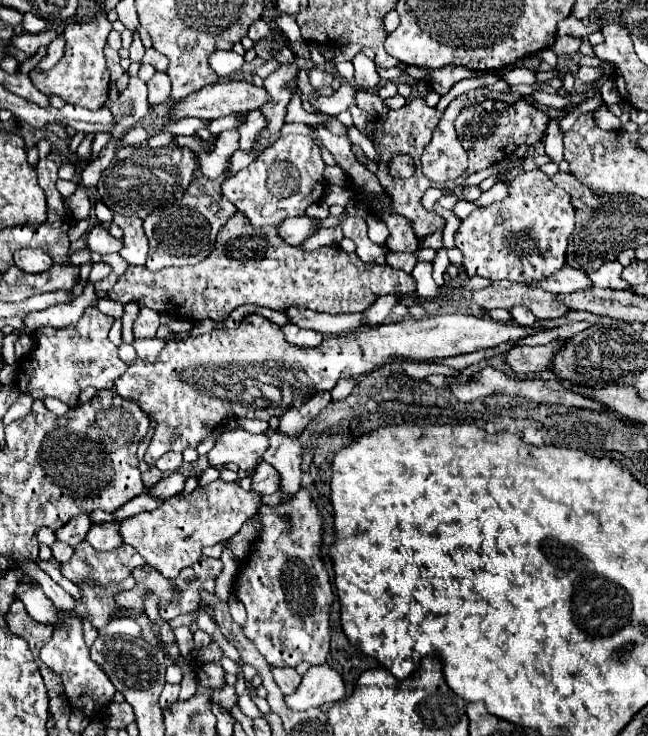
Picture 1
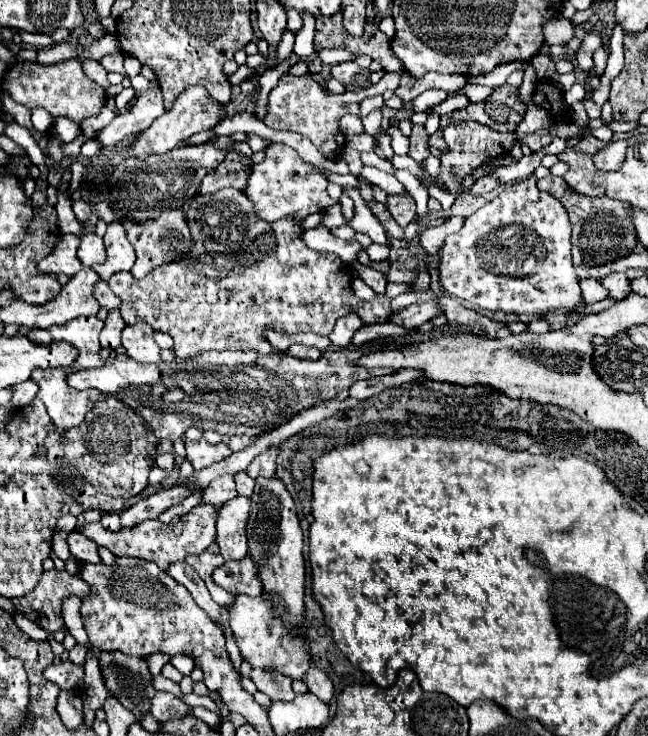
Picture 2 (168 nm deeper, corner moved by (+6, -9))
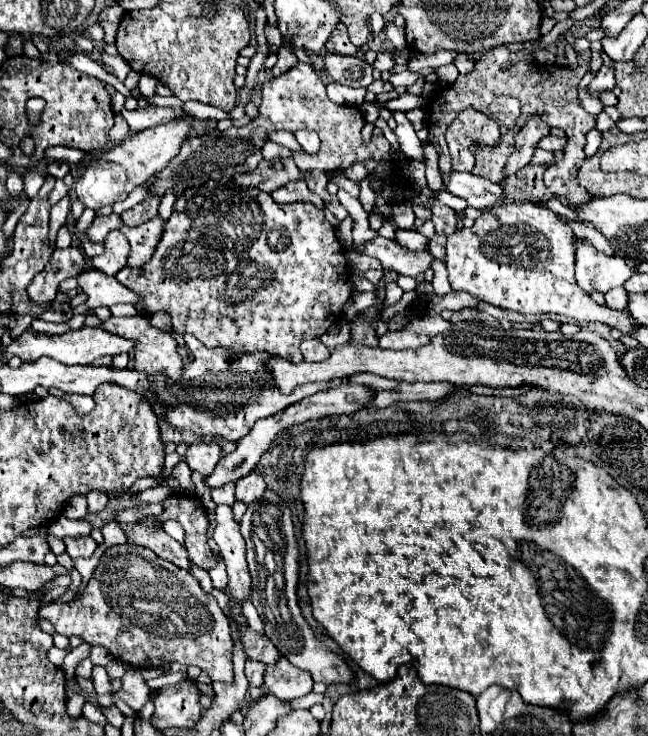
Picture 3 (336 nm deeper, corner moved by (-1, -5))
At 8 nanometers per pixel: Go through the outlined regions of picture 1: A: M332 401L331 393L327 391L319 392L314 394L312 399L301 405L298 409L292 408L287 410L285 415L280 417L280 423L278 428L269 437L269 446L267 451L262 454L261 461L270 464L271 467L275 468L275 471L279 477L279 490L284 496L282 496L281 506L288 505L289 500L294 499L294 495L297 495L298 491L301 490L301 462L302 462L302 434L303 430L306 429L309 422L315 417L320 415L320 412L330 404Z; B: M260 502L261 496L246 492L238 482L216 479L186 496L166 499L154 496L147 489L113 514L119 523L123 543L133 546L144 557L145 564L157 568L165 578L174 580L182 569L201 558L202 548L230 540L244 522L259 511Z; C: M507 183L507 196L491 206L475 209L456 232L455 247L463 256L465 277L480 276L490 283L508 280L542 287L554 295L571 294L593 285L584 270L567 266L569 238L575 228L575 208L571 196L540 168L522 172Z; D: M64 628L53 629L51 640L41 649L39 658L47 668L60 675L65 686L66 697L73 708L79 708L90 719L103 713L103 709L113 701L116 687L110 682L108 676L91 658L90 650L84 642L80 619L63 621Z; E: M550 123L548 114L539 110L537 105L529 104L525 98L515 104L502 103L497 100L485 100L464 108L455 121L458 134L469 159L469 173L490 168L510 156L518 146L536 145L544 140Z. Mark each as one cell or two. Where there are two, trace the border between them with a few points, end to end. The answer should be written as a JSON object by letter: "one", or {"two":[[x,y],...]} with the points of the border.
{"A":{"two":[[276,431],[281,431],[287,435],[301,436]]},"B":{"two":[[164,501],[152,510],[141,511],[118,522]]},"C":{"two":[[566,264],[547,278],[528,284]]},"D":"one","E":"one"}

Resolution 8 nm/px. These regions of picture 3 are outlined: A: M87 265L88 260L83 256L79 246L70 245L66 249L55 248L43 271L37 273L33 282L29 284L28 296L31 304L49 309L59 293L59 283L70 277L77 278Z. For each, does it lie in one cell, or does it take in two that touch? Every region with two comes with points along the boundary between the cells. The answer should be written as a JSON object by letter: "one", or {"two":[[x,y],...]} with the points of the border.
{"A":"one"}

